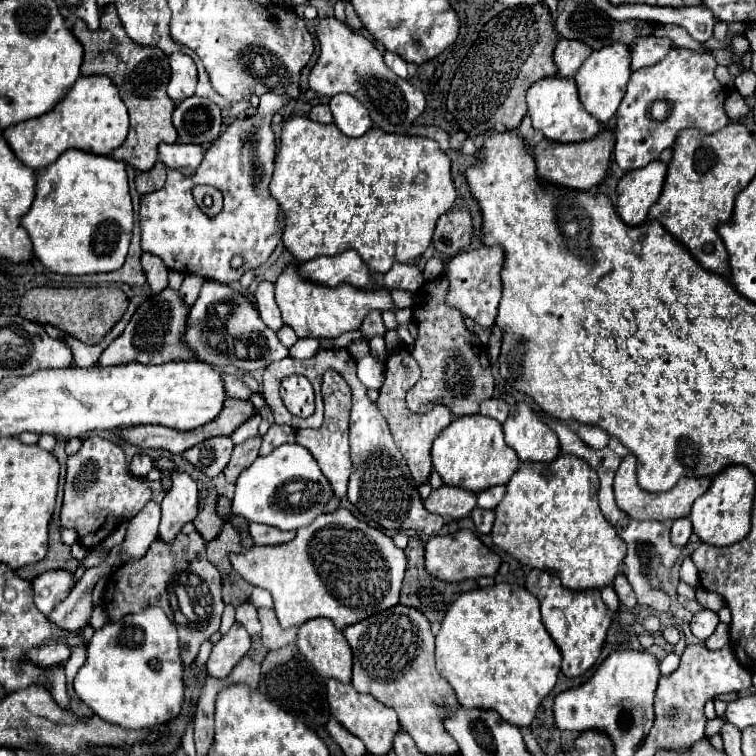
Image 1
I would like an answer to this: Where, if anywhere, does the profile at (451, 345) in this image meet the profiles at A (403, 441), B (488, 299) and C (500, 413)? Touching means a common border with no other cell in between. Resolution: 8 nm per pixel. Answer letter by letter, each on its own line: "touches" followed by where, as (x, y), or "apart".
A: touches (415, 384)
B: touches (445, 294)
C: touches (482, 401)

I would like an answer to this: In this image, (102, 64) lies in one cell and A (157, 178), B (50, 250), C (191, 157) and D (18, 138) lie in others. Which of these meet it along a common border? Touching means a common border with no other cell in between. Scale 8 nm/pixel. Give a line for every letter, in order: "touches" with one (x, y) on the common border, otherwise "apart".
A: touches (149, 168)
B: touches (119, 160)
C: touches (164, 142)
D: touches (122, 102)

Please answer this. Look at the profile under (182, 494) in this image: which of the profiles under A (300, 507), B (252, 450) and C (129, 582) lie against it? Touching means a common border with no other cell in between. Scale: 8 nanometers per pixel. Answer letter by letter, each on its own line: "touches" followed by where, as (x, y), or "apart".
A: apart
B: apart
C: touches (165, 540)

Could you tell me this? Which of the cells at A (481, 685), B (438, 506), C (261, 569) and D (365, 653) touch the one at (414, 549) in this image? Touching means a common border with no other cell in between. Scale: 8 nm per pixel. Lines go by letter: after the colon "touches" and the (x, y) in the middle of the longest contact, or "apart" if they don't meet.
A: touches (455, 600)
B: apart
C: touches (403, 575)
D: touches (418, 610)

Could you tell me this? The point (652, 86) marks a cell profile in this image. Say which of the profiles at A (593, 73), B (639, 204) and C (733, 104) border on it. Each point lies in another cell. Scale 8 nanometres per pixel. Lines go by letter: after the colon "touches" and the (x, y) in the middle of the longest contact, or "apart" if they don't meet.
A: touches (624, 93)
B: touches (641, 166)
C: touches (724, 108)

